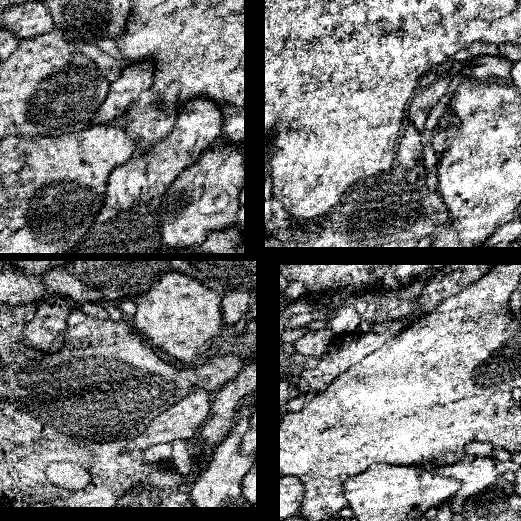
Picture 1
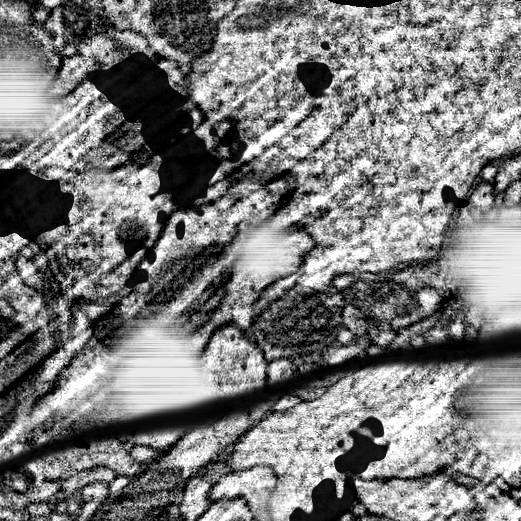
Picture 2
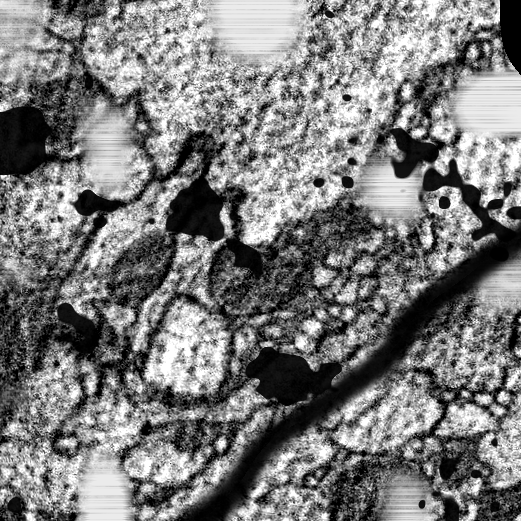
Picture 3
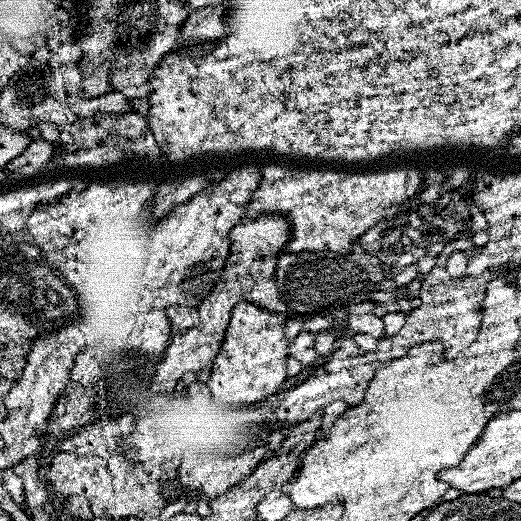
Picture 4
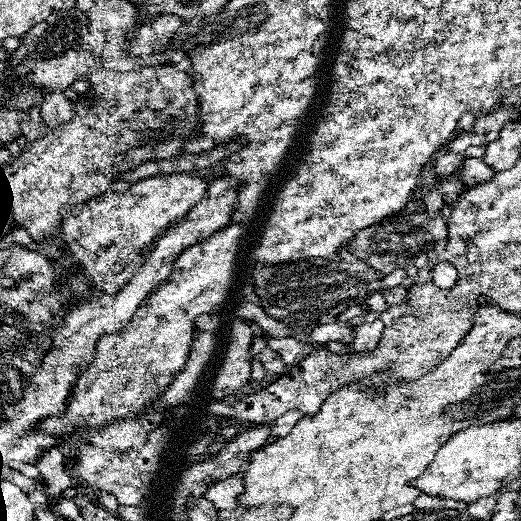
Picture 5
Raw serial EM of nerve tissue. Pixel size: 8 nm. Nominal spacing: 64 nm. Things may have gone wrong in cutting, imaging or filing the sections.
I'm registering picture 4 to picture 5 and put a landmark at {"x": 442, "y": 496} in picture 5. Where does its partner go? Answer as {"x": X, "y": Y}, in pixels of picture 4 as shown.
{"x": 477, "y": 484}

